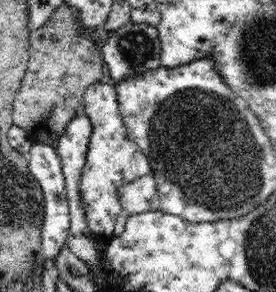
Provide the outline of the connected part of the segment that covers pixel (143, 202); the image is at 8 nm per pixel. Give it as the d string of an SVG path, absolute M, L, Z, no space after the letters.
M150 174L129 182L122 182L117 187L117 198L121 203L121 212L117 217L113 235L120 235L121 231L124 231L125 223L131 215L161 209L157 188L154 185L155 177Z

